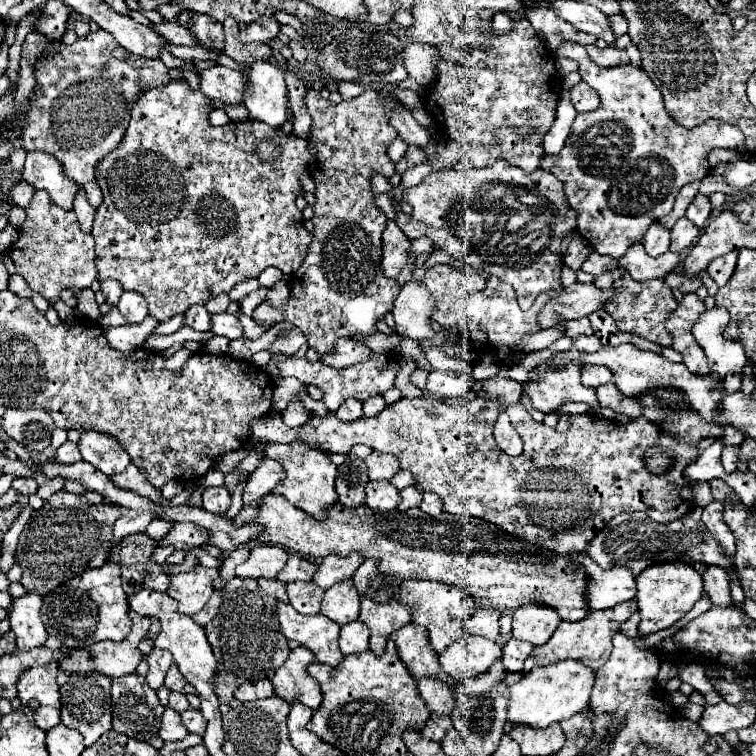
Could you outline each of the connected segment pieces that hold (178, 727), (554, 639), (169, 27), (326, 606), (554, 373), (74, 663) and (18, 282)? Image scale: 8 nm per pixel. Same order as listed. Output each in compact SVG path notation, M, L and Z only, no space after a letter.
M165 707L165 713L163 713L163 721L161 721L161 729L159 729L159 737L163 741L179 741L187 735L187 727L183 725L183 719L181 715L171 709L171 707Z
M631 599L631 601L625 601L617 607L611 607L611 609L601 609L601 611L591 611L585 619L581 621L561 621L559 627L555 629L555 633L551 635L551 639L545 643L545 645L539 645L531 651L531 655L527 657L525 661L525 667L523 667L523 673L527 675L531 669L535 667L543 667L543 665L551 665L551 663L557 663L557 661L563 661L563 659L587 659L589 667L593 669L599 669L605 665L605 661L609 659L609 653L611 653L611 639L613 635L619 631L619 627L637 611L637 601Z
M161 23L161 25L155 25L155 29L157 29L159 35L163 35L167 41L171 41L171 43L175 43L175 45L203 47L203 45L197 41L197 37L195 37L189 29L181 27L181 25L175 25L175 23Z
M351 579L335 583L325 591L321 613L339 625L345 625L359 617L359 595Z
M571 361L567 367L553 369L547 363L541 363L531 369L531 373L539 373L539 381L525 381L523 389L531 399L533 407L539 411L555 411L561 403L584 402L594 412L600 408L593 387L585 387L581 383L581 367L583 363Z
M129 611L129 617L131 617L131 621L133 621L133 629L131 629L129 637L125 637L125 639L119 641L119 643L99 641L99 643L93 643L91 647L85 647L85 649L71 649L71 651L67 651L67 653L69 653L69 659L59 661L59 667L61 667L61 669L67 669L67 671L77 671L77 673L99 671L99 673L105 673L105 675L109 675L109 677L123 677L123 675L135 673L137 665L145 659L145 655L139 651L139 643L141 643L141 639L147 635L147 629L149 629L151 621L149 621L149 617L137 615L137 613L133 613L133 611Z
M13 273L13 275L9 277L9 289L11 289L13 293L23 295L23 297L31 297L31 289L29 289L29 285L25 285L23 275L19 275L19 273Z

